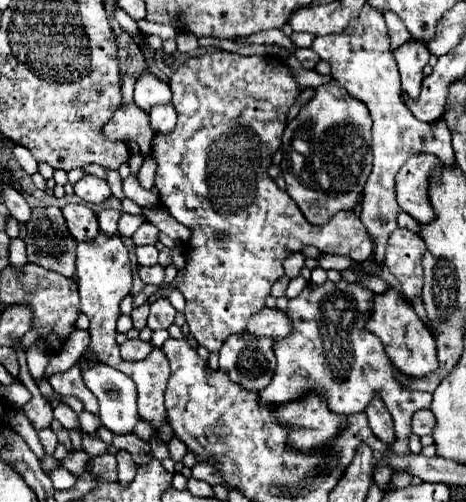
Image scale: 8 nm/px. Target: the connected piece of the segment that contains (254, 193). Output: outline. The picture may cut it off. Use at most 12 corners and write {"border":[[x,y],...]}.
{"border":[[193,56],[151,140],[193,230],[185,318],[219,352],[303,246],[365,262],[267,174],[301,94],[269,56]]}

